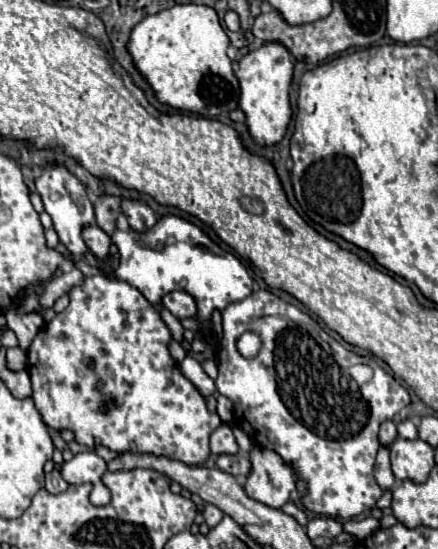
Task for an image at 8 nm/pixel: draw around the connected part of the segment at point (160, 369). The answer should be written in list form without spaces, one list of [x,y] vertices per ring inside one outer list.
[[[91,275],[85,279],[85,283],[81,287],[75,287],[71,291],[71,303],[69,307],[55,315],[53,321],[45,323],[45,327],[39,331],[39,335],[35,337],[33,345],[29,347],[29,375],[33,381],[33,401],[43,417],[43,421],[61,431],[61,429],[71,429],[75,433],[75,441],[81,445],[87,445],[89,449],[97,447],[97,445],[105,445],[111,451],[131,451],[131,453],[155,453],[155,455],[165,455],[177,461],[183,461],[187,465],[201,465],[207,461],[209,457],[209,437],[211,433],[223,423],[219,419],[219,415],[209,413],[203,395],[195,389],[195,385],[191,381],[187,381],[187,377],[183,377],[177,361],[173,361],[173,357],[169,355],[169,341],[171,341],[171,333],[167,329],[167,325],[161,321],[159,311],[155,311],[155,307],[139,293],[139,289],[127,285],[125,281],[111,281],[103,275]]]

